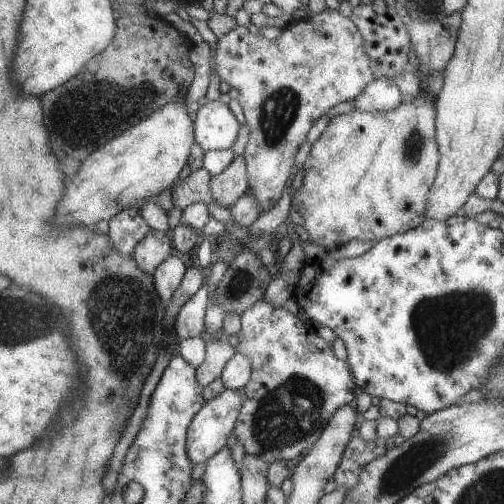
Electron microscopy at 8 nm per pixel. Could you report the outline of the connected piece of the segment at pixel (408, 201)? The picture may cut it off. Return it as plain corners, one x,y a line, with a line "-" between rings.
421,90
415,98
403,97
399,104
388,111
370,113
367,111
351,110
346,114
336,115
330,118
330,121
325,125
323,132
312,142
311,150
306,156
302,165
303,179
302,186
293,194
293,202
297,206
297,212
303,218
303,228
309,234
311,243
322,248
327,248
327,251
333,248
341,248
350,240
371,240
376,243
382,238
402,233
416,227
426,219
424,210
426,207
426,194
436,175
438,165
438,150
437,143
434,137
434,100
427,97
427,90

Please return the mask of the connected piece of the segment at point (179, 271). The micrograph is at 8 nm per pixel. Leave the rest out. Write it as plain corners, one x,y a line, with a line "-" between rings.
171,253
165,261
152,272
152,279
156,293
165,304
169,302
172,292
181,282
186,268
176,253

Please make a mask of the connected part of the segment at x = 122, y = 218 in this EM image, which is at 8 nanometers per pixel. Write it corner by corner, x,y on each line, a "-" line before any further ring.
135,209
115,213
108,220
107,238
120,255
129,256
134,246
151,230

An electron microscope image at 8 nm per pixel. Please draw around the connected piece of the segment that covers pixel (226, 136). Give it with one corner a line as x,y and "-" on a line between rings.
217,99
198,108
192,125
194,142
203,152
230,149
239,130
239,123
227,104

